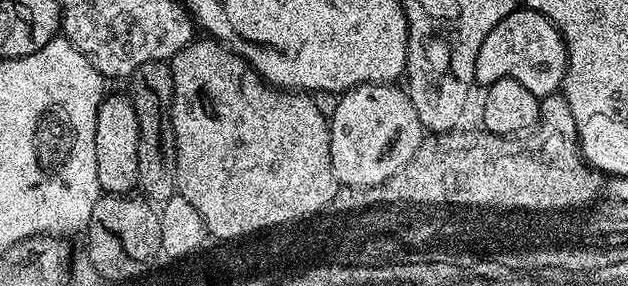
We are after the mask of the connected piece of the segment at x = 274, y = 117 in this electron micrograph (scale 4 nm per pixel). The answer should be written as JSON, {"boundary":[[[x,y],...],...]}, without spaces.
{"boundary":[[[195,38],[191,43],[187,45],[183,50],[179,50],[179,54],[175,54],[171,61],[171,67],[173,70],[173,106],[169,110],[169,118],[171,121],[171,135],[174,144],[177,146],[177,192],[179,196],[182,196],[186,200],[184,202],[190,209],[198,211],[202,215],[202,220],[205,222],[207,228],[213,228],[218,235],[233,236],[233,233],[248,232],[253,228],[260,228],[261,225],[274,224],[280,220],[293,219],[293,216],[305,215],[305,212],[313,212],[313,208],[321,208],[321,204],[325,204],[325,200],[333,200],[333,182],[335,178],[335,170],[333,169],[333,163],[331,162],[331,138],[329,137],[329,122],[326,113],[321,113],[321,108],[316,104],[312,95],[306,94],[300,90],[286,90],[284,88],[274,88],[272,84],[266,84],[265,79],[255,71],[246,60],[241,56],[236,56],[233,52],[230,52],[224,44],[212,39],[212,38]]]}

